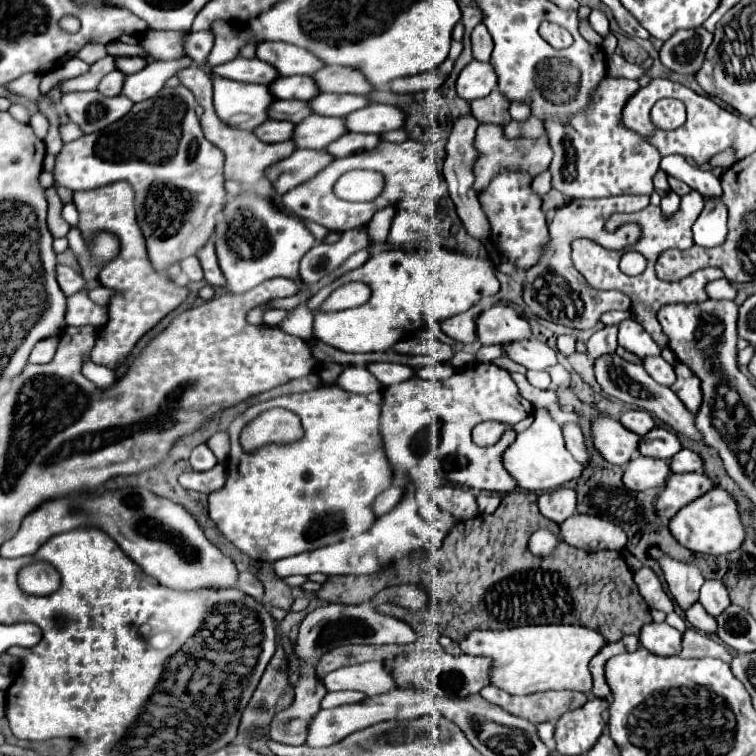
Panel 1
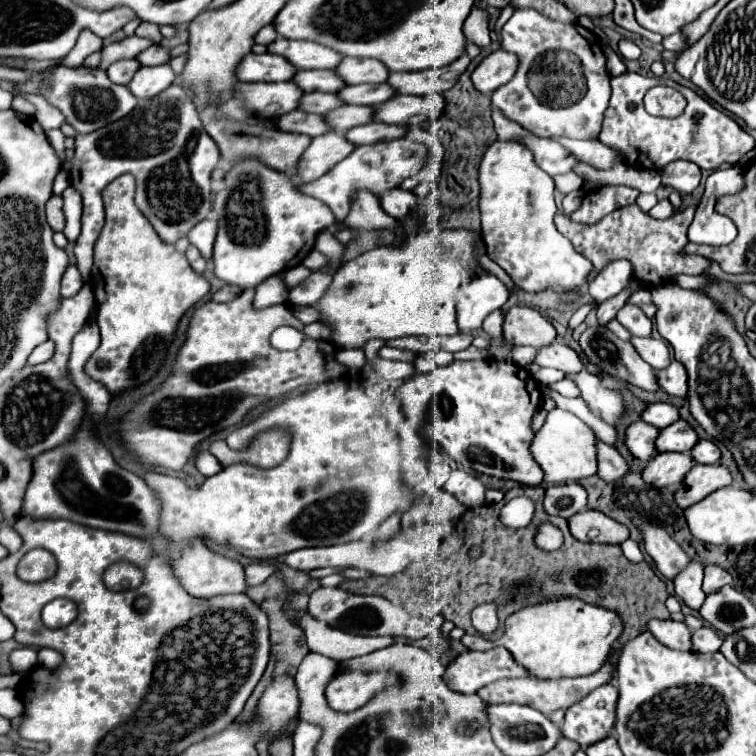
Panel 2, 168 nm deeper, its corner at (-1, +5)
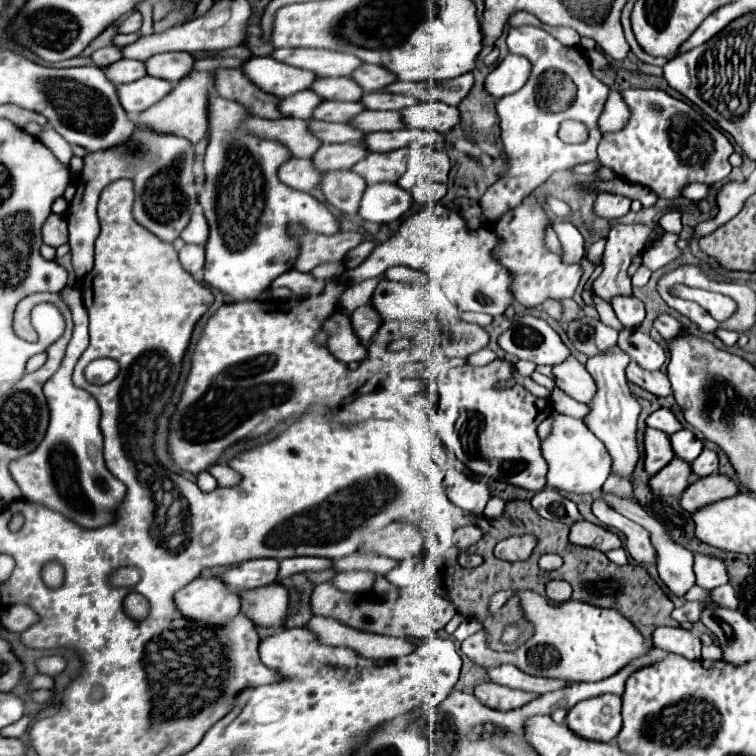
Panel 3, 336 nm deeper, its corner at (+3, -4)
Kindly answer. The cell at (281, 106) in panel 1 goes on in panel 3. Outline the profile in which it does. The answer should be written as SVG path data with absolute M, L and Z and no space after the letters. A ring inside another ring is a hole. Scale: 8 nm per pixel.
M324 100L316 112L316 120L326 120L326 122L350 122L354 116L358 116L364 108L362 102L338 102L338 100Z

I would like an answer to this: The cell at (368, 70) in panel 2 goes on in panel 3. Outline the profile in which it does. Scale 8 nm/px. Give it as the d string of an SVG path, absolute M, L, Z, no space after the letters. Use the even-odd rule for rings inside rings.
M362 64L354 74L352 78L364 88L364 92L374 92L374 90L382 90L384 86L392 84L396 80L396 76L382 68L382 66L376 66L376 64Z

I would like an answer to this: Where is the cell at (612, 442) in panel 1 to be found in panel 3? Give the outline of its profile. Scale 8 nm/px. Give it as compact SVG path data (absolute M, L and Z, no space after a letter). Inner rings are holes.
M648 428L644 434L644 448L646 448L646 470L650 476L654 476L674 458L670 436L662 430Z

